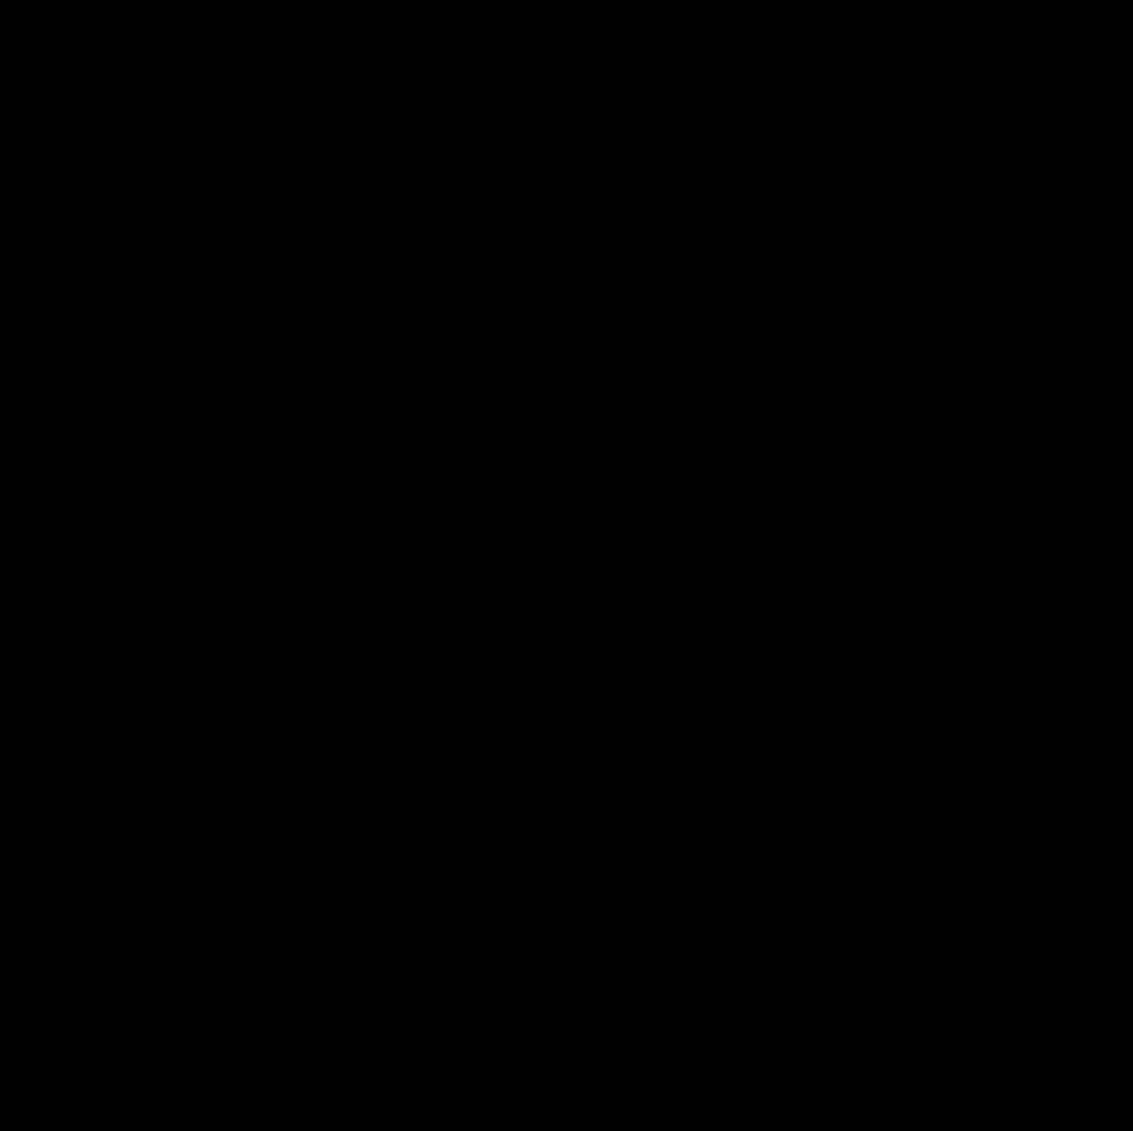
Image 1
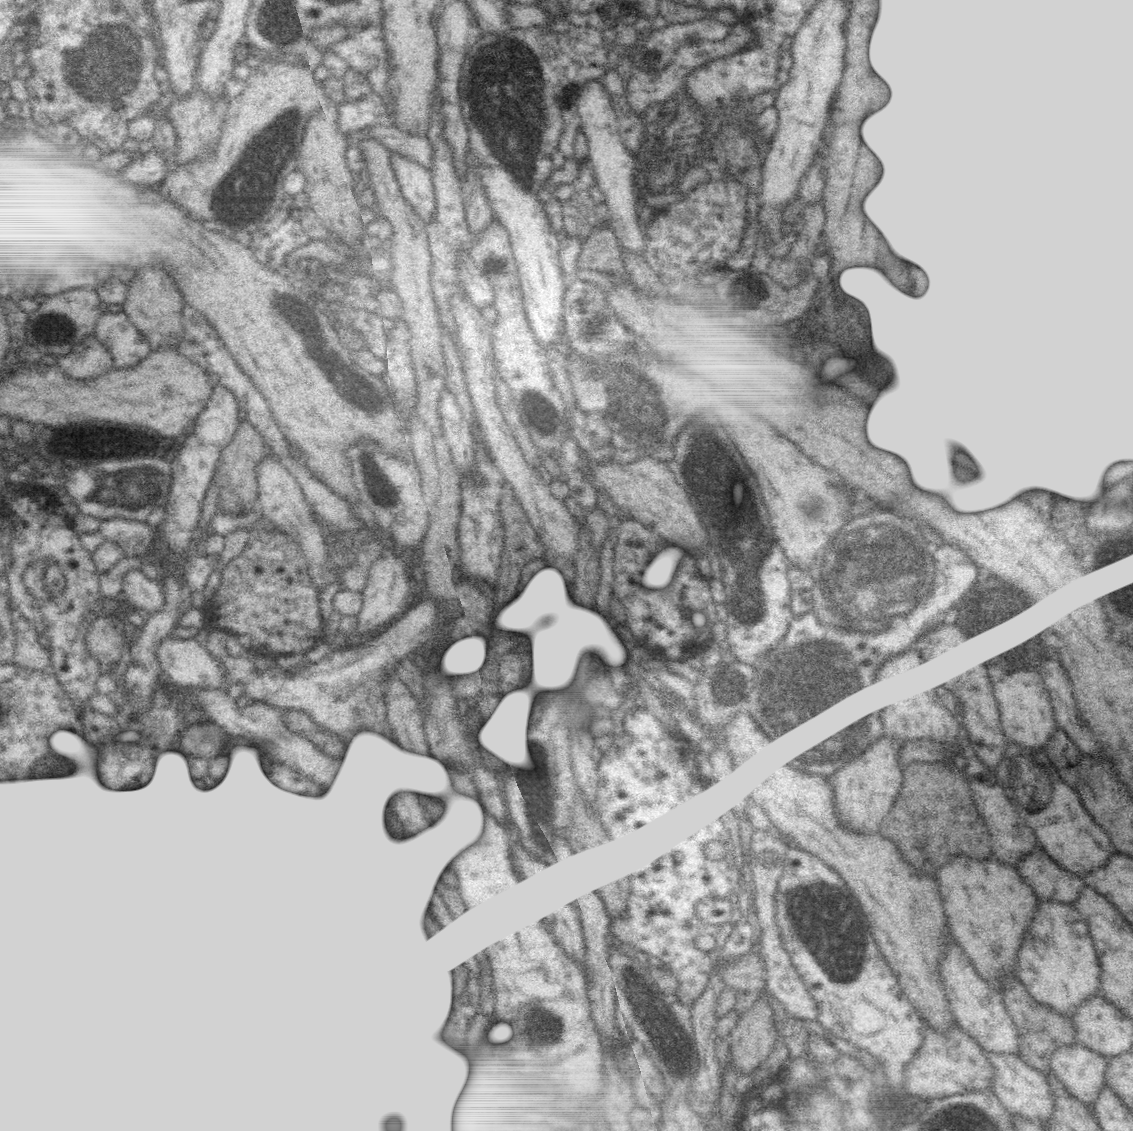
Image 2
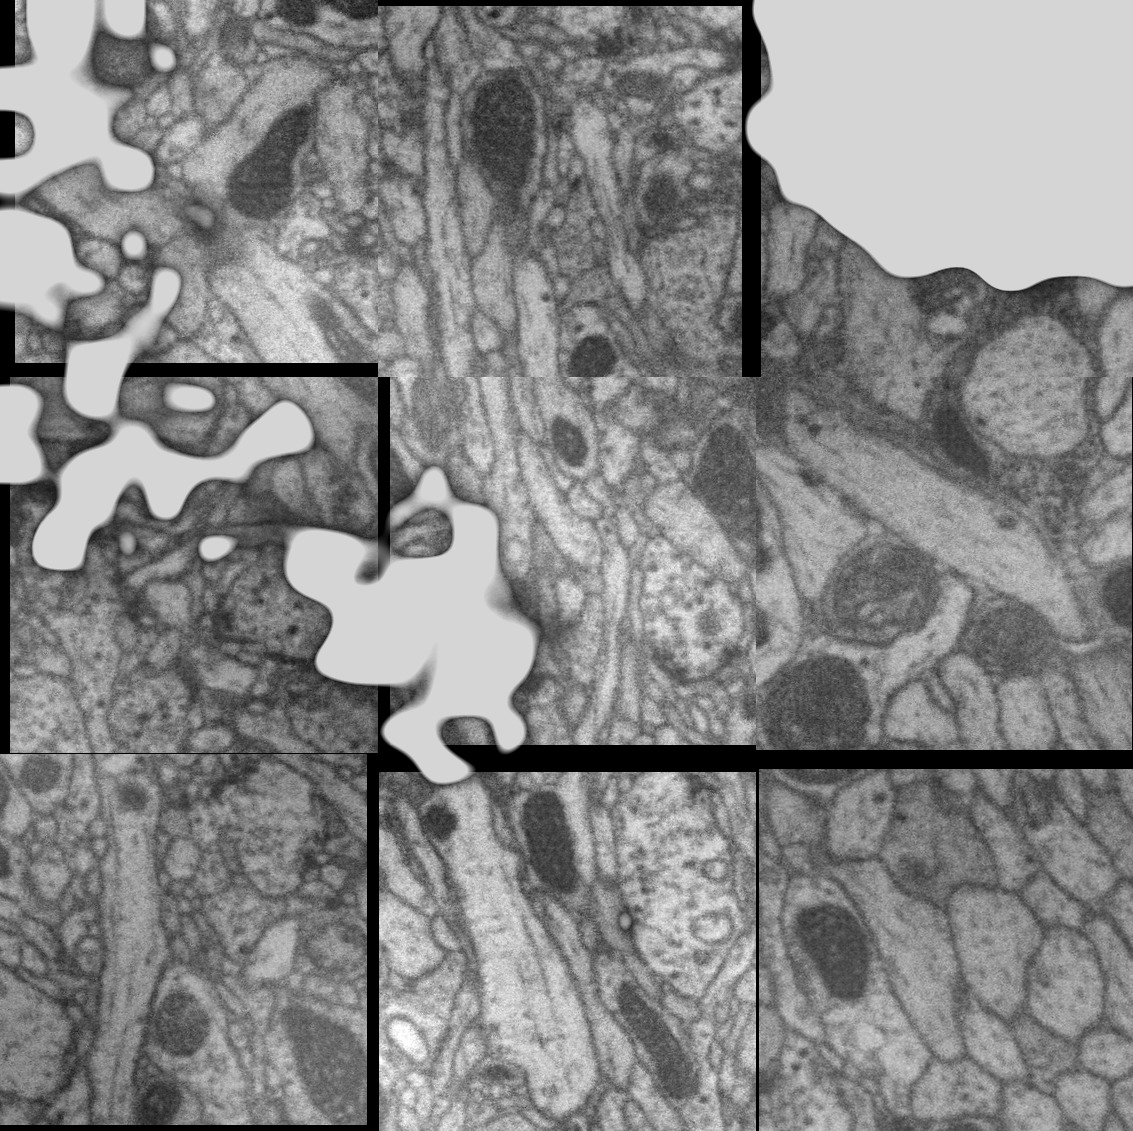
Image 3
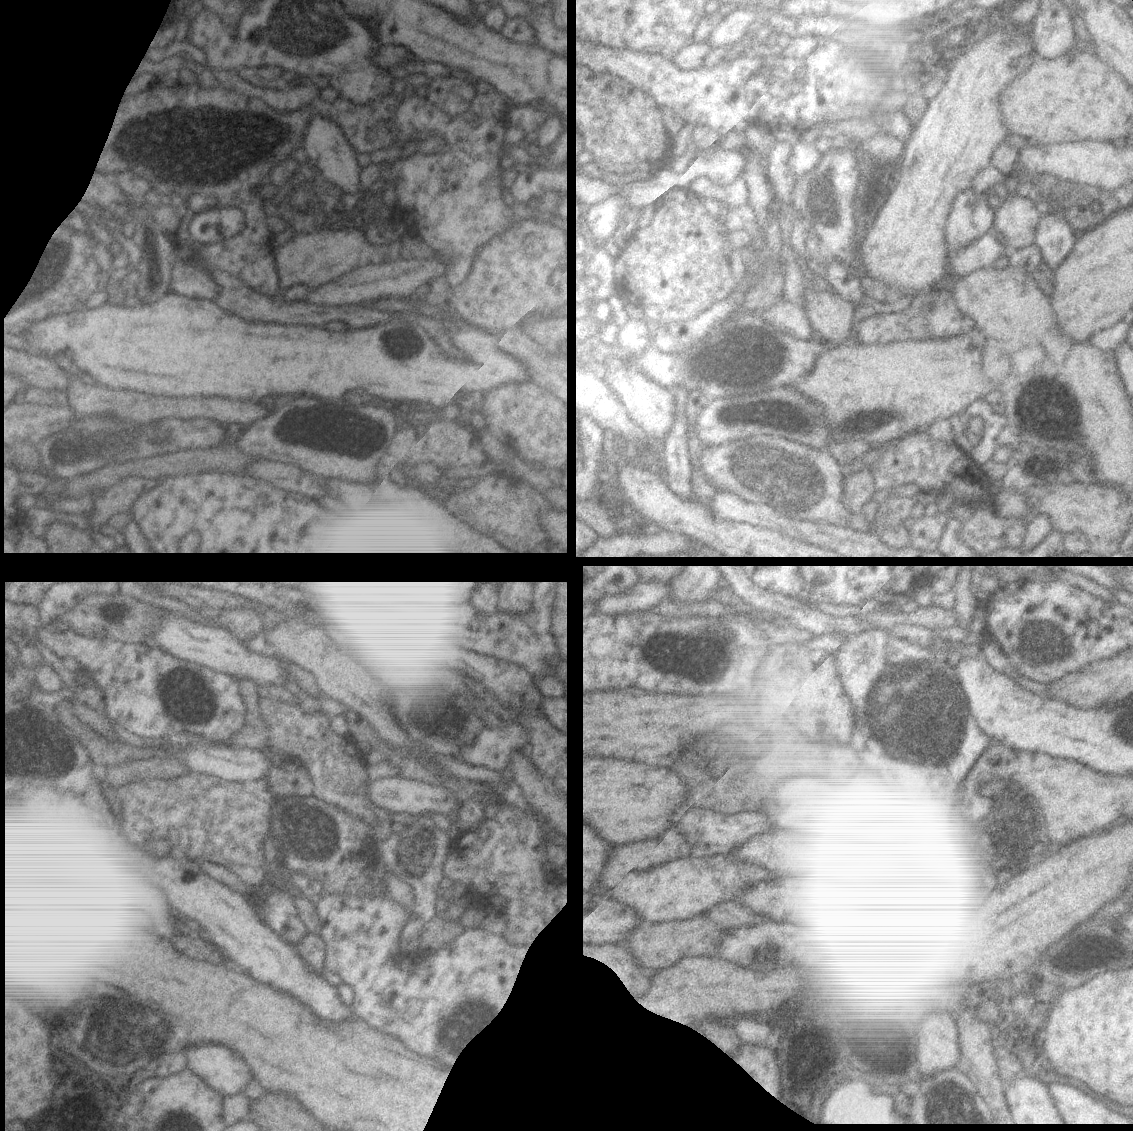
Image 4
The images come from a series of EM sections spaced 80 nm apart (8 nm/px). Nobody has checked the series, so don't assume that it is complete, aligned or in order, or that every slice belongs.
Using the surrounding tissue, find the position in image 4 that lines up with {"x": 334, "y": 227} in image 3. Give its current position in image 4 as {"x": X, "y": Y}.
{"x": 982, "y": 460}

